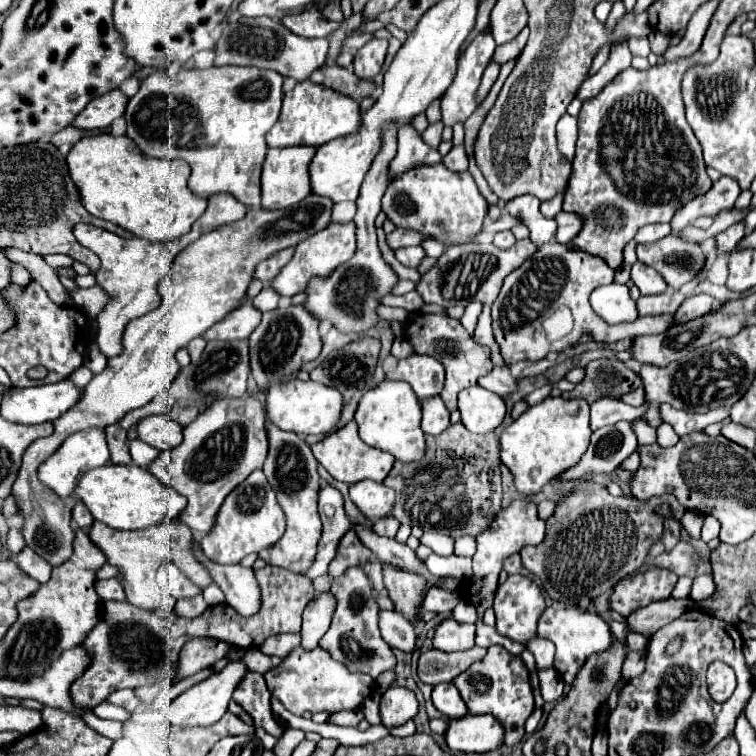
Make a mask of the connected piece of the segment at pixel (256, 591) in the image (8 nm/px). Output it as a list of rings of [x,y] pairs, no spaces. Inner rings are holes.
[[[197,546],[197,558],[209,566],[209,572],[213,574],[213,582],[225,592],[227,604],[233,606],[241,616],[255,616],[261,608],[261,588],[255,580],[255,574],[251,568],[243,566],[213,566]]]

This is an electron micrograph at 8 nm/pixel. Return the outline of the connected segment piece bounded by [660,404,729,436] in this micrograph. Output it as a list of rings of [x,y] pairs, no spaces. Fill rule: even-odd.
[[[662,404],[660,415],[663,422],[671,424],[679,436],[685,436],[691,432],[703,432],[709,424],[725,420],[729,416],[729,412],[725,408],[717,408],[717,410],[709,410],[705,414],[689,414],[685,410],[673,408],[670,404]]]

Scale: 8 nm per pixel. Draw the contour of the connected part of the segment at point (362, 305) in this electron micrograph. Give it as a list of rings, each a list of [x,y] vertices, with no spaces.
[[[389,122],[383,126],[381,132],[381,148],[377,152],[377,158],[373,160],[361,190],[359,198],[355,200],[357,204],[357,214],[355,214],[355,234],[357,234],[357,250],[355,256],[345,262],[345,266],[339,266],[325,282],[309,282],[307,290],[307,310],[317,314],[319,320],[329,320],[333,322],[335,328],[341,332],[363,332],[377,322],[375,308],[379,306],[377,298],[385,296],[393,290],[397,284],[397,274],[389,268],[389,264],[381,258],[379,246],[377,246],[377,234],[375,234],[375,218],[381,212],[381,194],[385,192],[389,184],[389,164],[397,154],[397,124]]]

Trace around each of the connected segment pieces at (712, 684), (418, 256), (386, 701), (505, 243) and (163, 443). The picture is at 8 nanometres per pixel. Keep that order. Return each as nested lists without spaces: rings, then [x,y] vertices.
[[[711,662],[707,668],[707,686],[715,702],[725,702],[731,696],[731,690],[735,690],[735,672],[725,662]]]
[[[409,246],[409,248],[399,248],[399,250],[395,252],[395,256],[397,256],[397,260],[399,260],[403,266],[417,268],[427,254],[425,254],[425,250],[423,250],[421,246]]]
[[[391,686],[381,698],[381,724],[385,728],[401,726],[417,714],[417,698],[409,688]]]
[[[503,230],[503,232],[495,234],[495,238],[493,238],[493,244],[497,248],[509,248],[509,246],[513,246],[513,242],[515,242],[515,238],[513,238],[511,230]]]
[[[165,414],[147,416],[137,424],[139,440],[147,442],[149,446],[157,448],[159,452],[165,452],[165,450],[179,446],[183,440],[181,430],[183,430],[181,424],[177,424],[175,420],[171,420]]]

